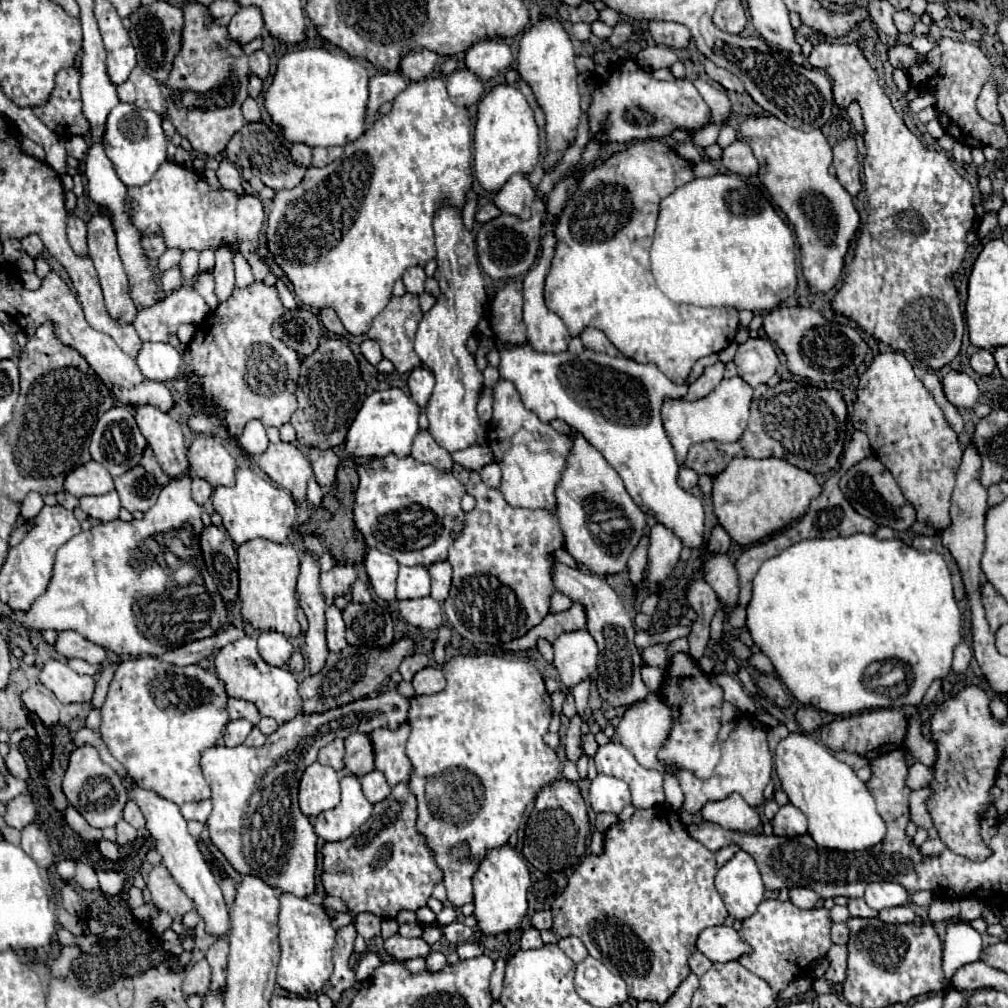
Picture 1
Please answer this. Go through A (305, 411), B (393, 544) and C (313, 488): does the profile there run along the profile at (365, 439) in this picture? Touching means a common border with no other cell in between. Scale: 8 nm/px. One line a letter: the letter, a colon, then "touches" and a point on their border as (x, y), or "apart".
A: touches (354, 419)
B: touches (387, 455)
C: apart

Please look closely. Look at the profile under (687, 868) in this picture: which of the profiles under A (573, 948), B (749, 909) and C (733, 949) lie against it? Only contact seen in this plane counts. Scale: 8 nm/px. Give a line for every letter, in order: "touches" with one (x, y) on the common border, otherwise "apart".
A: touches (578, 939)
B: touches (719, 893)
C: touches (701, 931)

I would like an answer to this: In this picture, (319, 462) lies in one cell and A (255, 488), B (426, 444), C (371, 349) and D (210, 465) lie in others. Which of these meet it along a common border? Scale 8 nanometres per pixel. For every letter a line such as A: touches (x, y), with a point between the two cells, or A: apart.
A: apart
B: apart
C: apart
D: apart

